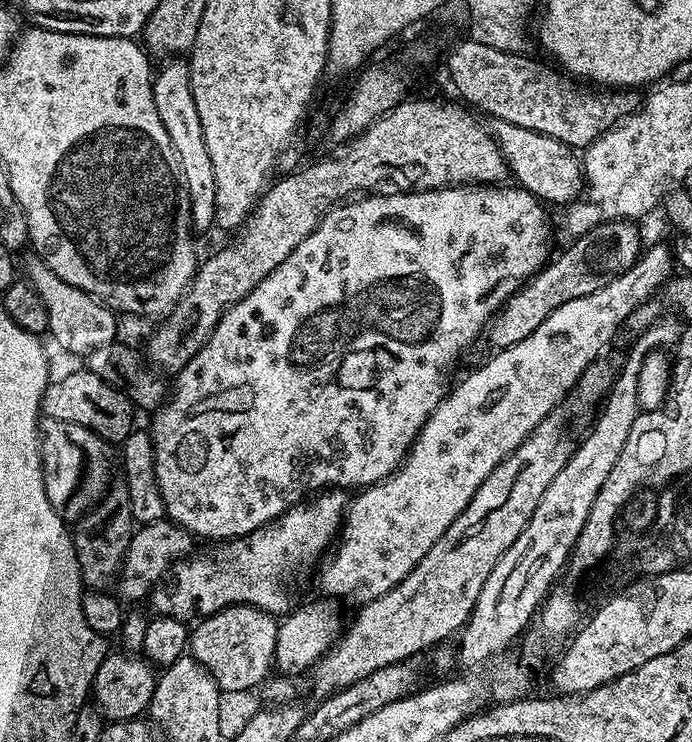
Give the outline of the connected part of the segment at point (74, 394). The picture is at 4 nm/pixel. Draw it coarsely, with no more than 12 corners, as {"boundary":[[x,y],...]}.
{"boundary":[[87,370],[49,383],[44,416],[109,445],[134,431],[134,405]]}

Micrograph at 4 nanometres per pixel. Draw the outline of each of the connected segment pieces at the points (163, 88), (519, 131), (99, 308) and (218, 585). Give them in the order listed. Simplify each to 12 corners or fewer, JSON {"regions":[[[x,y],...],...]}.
{"regions":[[[172,58],[152,77],[154,106],[180,160],[197,233],[216,223],[214,166],[192,74]],[[489,117],[509,173],[543,203],[583,193],[583,167],[552,137]],[[33,258],[27,279],[66,351],[117,339],[117,313]],[[329,489],[212,554],[177,561],[149,595],[157,615],[249,604],[289,611],[281,588],[343,525]]]}

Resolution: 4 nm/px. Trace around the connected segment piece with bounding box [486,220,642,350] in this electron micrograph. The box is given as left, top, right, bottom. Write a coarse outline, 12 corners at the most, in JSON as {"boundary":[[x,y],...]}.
{"boundary":[[633,221],[573,239],[486,329],[495,349],[636,263]]}

